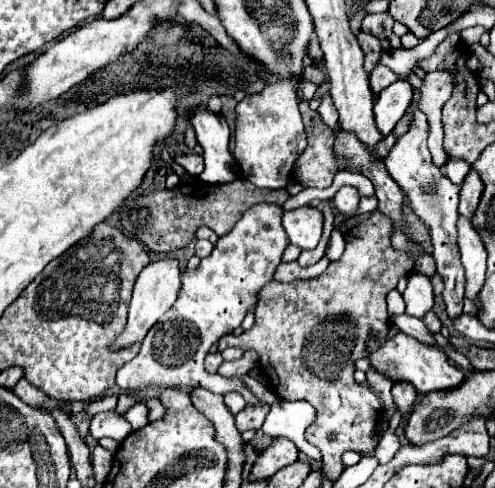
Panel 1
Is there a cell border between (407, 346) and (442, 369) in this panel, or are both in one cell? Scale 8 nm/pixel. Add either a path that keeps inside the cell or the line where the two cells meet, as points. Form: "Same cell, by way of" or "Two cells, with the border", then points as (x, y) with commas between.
Same cell, by way of (431, 372)

